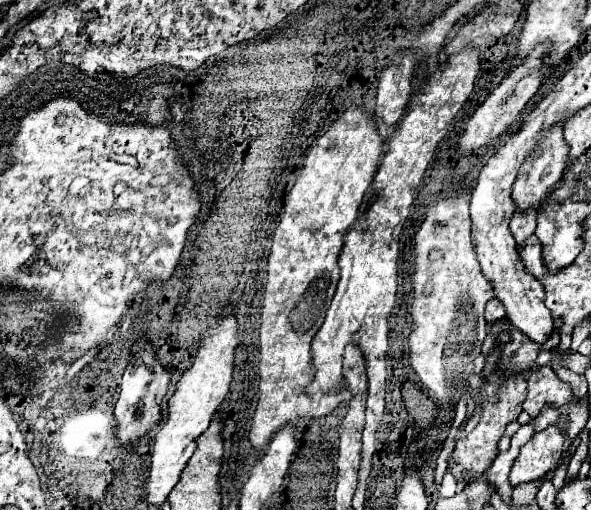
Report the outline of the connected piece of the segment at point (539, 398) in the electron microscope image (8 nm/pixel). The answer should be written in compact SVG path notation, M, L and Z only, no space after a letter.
M542 366L532 370L528 376L528 394L522 408L536 418L544 406L562 408L572 400L572 390L566 382L562 382L550 366Z

